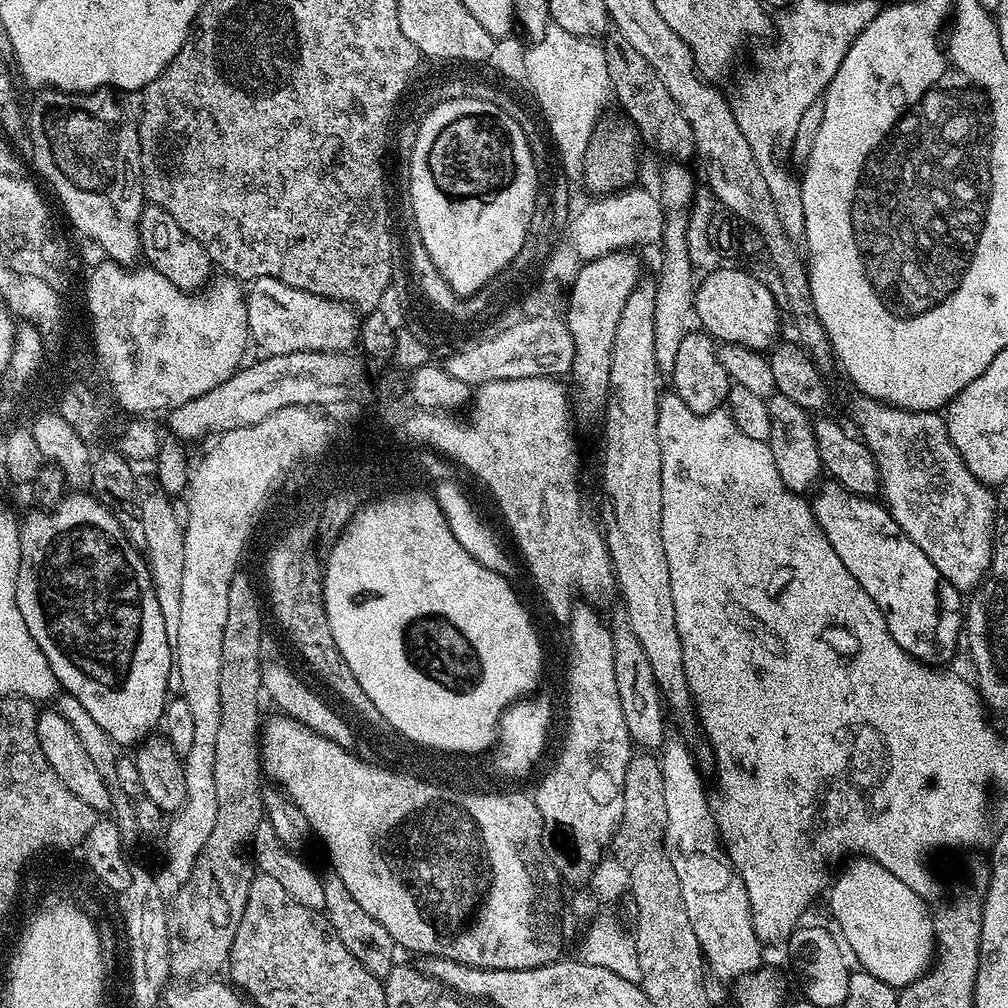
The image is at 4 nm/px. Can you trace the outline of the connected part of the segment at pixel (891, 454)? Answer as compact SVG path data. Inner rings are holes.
M860 394L858 396L857 400L852 404L852 416L856 419L857 426L860 427L860 429L858 429L860 439L863 440L864 445L870 450L870 454L876 463L876 469L880 475L879 491L882 493L882 496L884 492L884 497L882 497L883 503L898 522L898 526L902 526L902 530L907 534L910 540L926 554L926 558L929 558L930 562L934 563L935 569L938 570L941 579L948 580L961 592L971 591L982 581L992 558L992 546L994 543L992 523L995 525L998 520L997 497L990 491L989 485L983 484L981 480L974 478L974 474L970 474L970 470L966 466L966 462L962 462L962 458L958 454L954 442L950 442L948 425L945 417L941 415L939 411L915 412L909 408L899 408L897 404L885 404L884 401L875 400L872 396L865 394Z

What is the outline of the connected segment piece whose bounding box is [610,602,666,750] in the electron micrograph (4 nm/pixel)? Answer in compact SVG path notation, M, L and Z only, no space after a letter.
M616 602L612 608L610 629L613 636L614 675L626 728L631 739L644 747L641 749L659 749L666 739L664 733L666 704L661 697L660 687L656 684L654 670L650 670L650 658L646 658L646 650L642 650L642 642L638 642L638 634L634 634L634 626L630 626L630 614L623 602Z

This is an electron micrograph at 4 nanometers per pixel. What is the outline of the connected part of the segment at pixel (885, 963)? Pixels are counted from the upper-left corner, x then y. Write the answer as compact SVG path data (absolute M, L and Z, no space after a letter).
M863 857L852 861L835 880L830 892L830 908L863 971L899 990L916 981L931 965L935 947L931 915L925 908L925 899L906 886L898 876L894 876L884 864L871 857Z

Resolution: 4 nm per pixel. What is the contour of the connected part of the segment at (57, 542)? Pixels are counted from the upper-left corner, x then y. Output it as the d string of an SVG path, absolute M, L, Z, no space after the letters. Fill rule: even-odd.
M65 495L59 503L55 505L54 510L49 516L39 516L38 513L32 512L28 517L23 517L20 520L20 565L18 566L18 578L16 579L16 601L18 602L18 610L22 610L22 622L26 622L26 630L30 630L30 634L34 638L34 642L38 642L38 646L42 650L42 654L46 654L48 664L52 667L52 673L56 675L56 683L67 695L78 698L78 702L82 702L82 706L86 706L86 710L90 710L90 718L94 718L94 722L98 722L98 726L102 726L102 730L106 730L106 734L111 738L113 742L121 742L125 740L126 743L135 745L137 742L145 739L153 731L152 728L161 723L164 710L166 707L166 701L169 699L170 693L168 693L168 679L170 681L174 676L174 657L173 649L174 644L170 639L168 631L166 630L166 622L162 622L162 610L158 606L158 598L154 594L154 586L152 585L152 575L148 569L147 559L142 555L141 549L137 545L133 544L132 539L124 532L124 526L121 524L119 515L115 511L113 513L107 508L103 499L97 498L95 495L90 496L70 496Z

